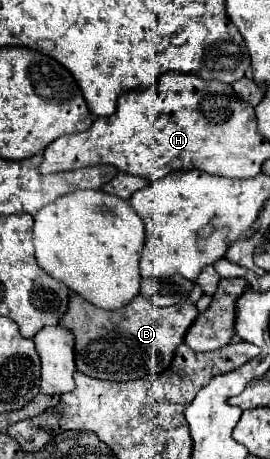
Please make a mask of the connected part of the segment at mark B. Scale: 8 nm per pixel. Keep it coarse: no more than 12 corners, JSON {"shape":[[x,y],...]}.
{"shape":[[71,294],[61,326],[77,370],[161,374],[197,318],[193,302],[141,294],[107,312]]}

